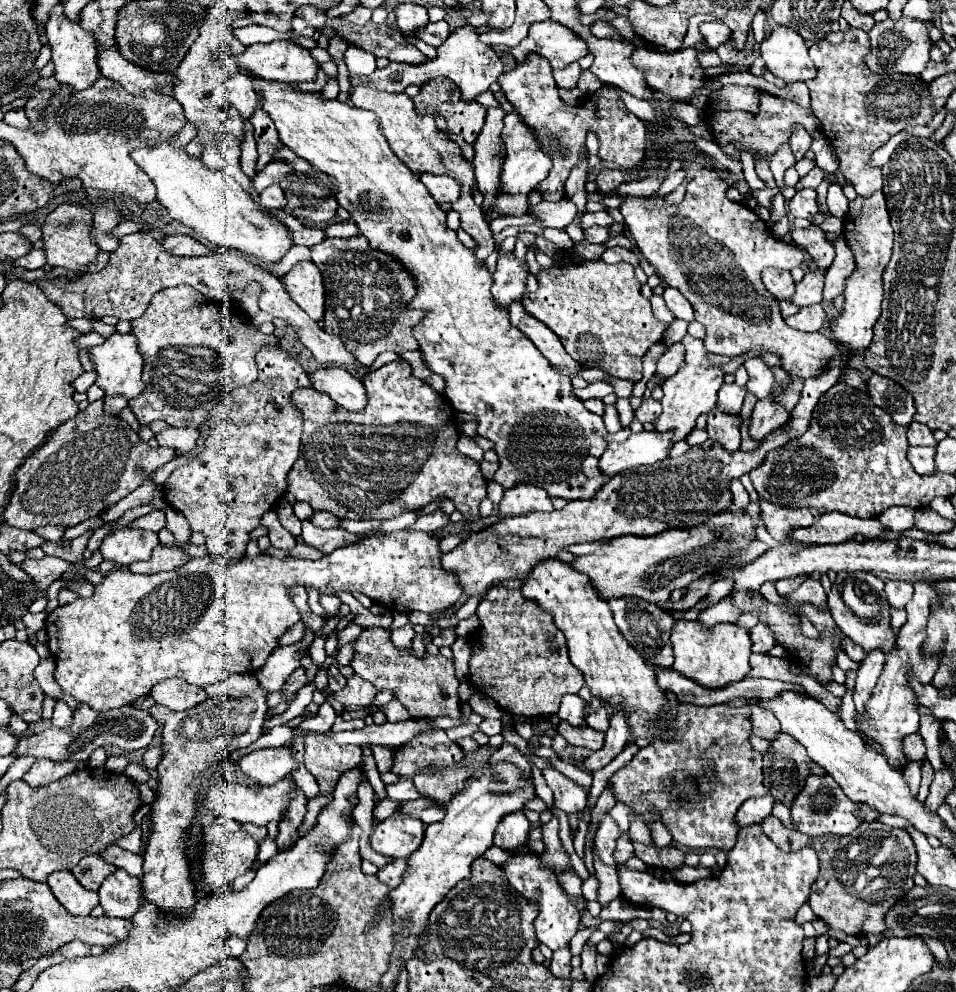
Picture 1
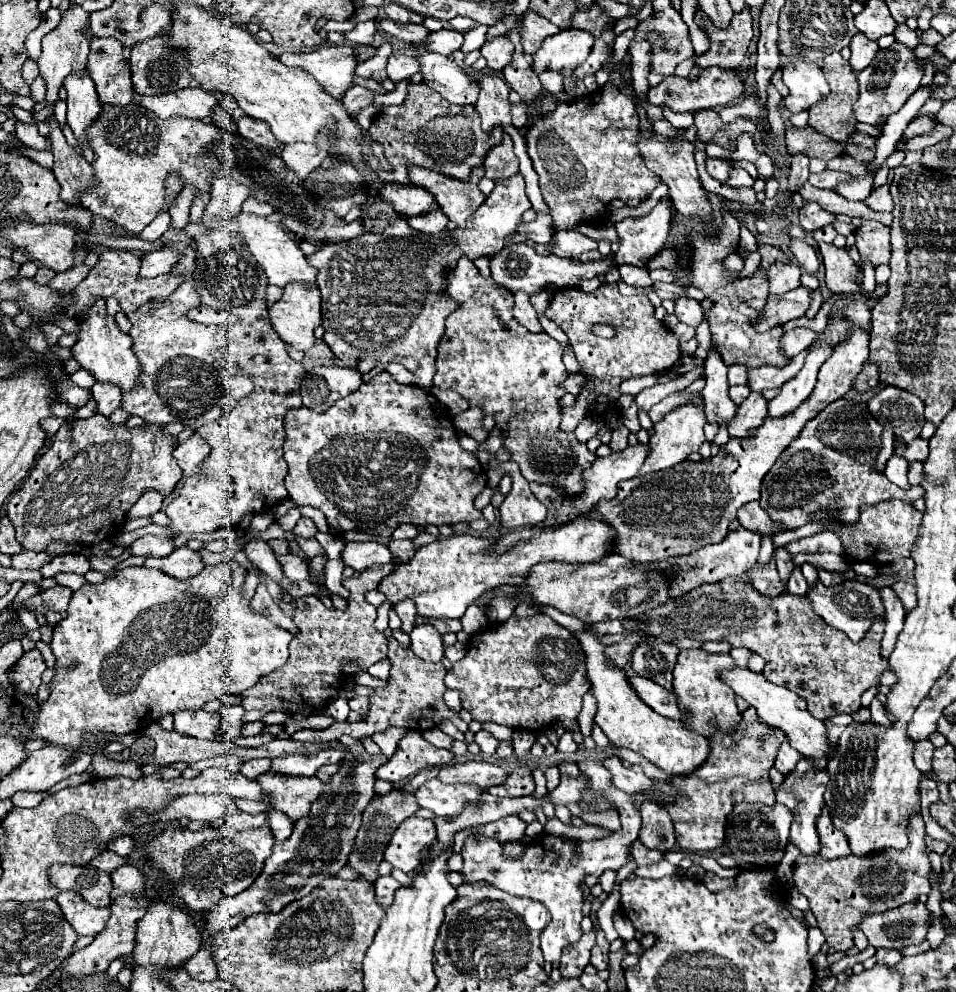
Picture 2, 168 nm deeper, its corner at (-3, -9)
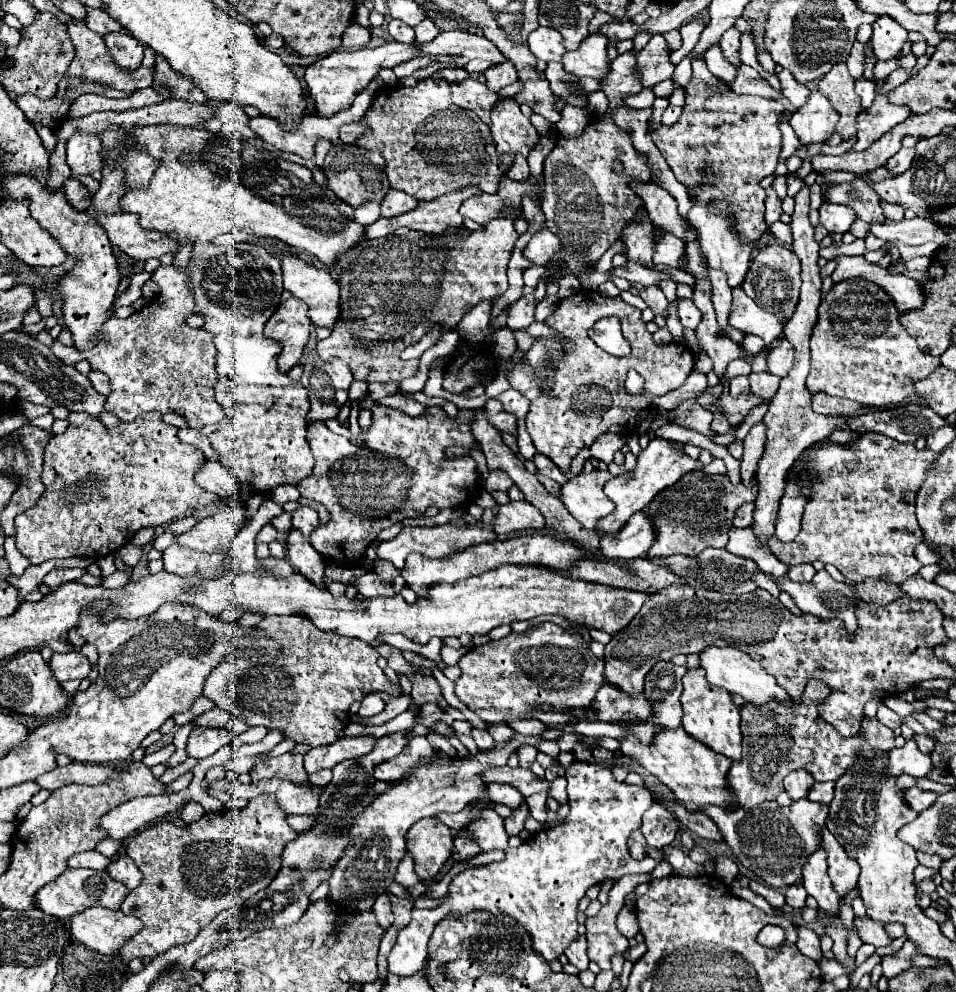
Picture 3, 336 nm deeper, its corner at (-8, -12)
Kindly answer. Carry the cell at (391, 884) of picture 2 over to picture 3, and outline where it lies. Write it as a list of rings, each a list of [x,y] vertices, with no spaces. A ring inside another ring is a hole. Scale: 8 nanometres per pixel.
[[[382,894],[376,898],[374,906],[372,906],[374,914],[376,914],[376,920],[378,924],[388,930],[392,926],[392,910],[390,910],[390,900],[388,900],[388,894]]]

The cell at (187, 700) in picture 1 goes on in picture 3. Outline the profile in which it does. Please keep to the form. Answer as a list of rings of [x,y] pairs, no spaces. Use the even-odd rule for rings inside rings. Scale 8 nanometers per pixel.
[[[196,728],[188,736],[186,754],[190,758],[206,758],[218,752],[222,746],[226,746],[232,740],[232,734],[224,728]]]

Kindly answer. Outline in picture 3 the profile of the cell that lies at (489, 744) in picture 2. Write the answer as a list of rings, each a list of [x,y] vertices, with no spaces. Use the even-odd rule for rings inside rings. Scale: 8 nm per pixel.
[[[472,728],[472,738],[474,738],[477,747],[484,748],[484,750],[490,749],[495,742],[486,730],[481,730],[480,728]]]

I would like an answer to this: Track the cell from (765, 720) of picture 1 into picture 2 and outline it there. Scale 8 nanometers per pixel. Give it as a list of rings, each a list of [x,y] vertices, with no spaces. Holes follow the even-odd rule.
[[[783,741],[779,745],[777,757],[775,757],[775,767],[785,775],[785,773],[789,773],[789,769],[793,769],[793,765],[797,763],[797,759],[801,759],[801,753],[797,753],[795,749],[791,749],[791,745],[787,741]]]

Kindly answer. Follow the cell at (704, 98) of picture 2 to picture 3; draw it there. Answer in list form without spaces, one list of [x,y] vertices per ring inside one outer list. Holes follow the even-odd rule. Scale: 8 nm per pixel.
[[[742,64],[738,66],[738,76],[736,80],[732,82],[730,86],[734,92],[738,94],[754,94],[754,96],[762,96],[762,98],[768,98],[768,100],[776,100],[782,96],[780,90],[774,90],[758,70]]]

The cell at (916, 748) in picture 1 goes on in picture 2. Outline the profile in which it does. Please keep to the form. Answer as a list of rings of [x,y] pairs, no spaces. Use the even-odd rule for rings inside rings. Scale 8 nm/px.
[[[917,741],[917,749],[915,749],[915,765],[921,773],[929,773],[931,767],[931,757],[933,757],[933,743],[931,741]]]

